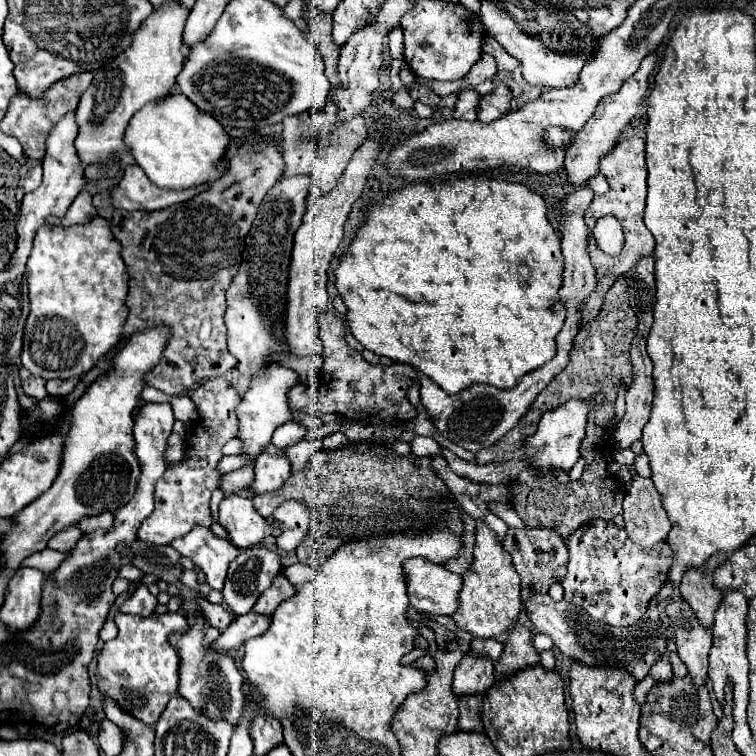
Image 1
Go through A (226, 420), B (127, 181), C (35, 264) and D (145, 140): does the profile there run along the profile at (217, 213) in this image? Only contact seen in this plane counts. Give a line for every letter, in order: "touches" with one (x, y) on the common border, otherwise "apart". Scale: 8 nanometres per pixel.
A: touches (206, 380)
B: touches (160, 208)
C: touches (127, 276)
D: touches (221, 175)

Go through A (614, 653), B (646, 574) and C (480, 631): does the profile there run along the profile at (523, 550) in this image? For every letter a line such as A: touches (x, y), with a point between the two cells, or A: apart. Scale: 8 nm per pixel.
A: touches (535, 595)
B: touches (567, 561)
C: touches (514, 569)

